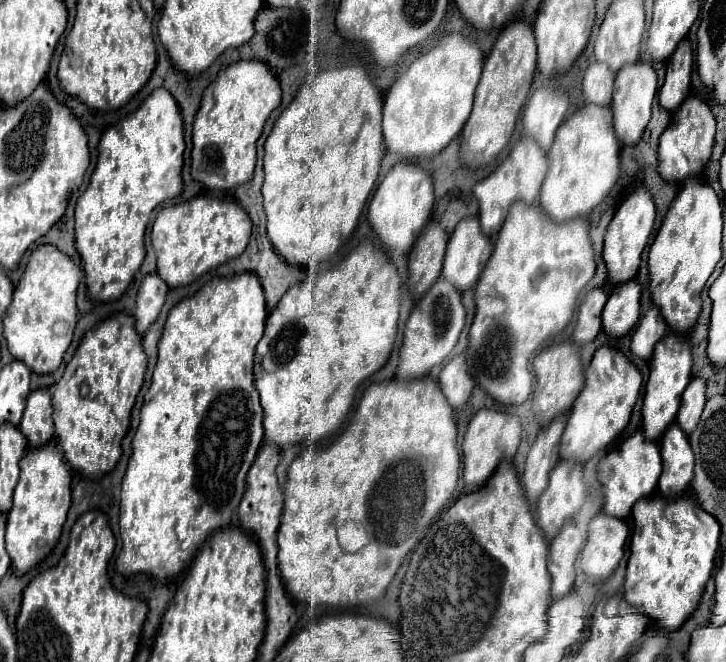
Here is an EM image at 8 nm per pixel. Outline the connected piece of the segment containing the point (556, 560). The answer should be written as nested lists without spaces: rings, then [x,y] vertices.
[[[570,521],[560,529],[556,541],[550,543],[550,555],[548,555],[548,571],[552,575],[552,587],[550,587],[550,597],[552,601],[562,599],[572,591],[576,569],[574,563],[584,547],[586,533]]]

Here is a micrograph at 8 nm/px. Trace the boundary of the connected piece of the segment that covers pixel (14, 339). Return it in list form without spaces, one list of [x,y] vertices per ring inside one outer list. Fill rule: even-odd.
[[[42,245],[30,255],[28,267],[14,291],[8,317],[4,317],[4,337],[14,359],[28,363],[34,373],[48,375],[64,361],[78,321],[76,289],[80,279],[80,267],[54,245]]]

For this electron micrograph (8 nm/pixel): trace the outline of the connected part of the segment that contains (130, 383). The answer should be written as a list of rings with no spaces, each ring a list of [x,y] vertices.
[[[120,313],[110,317],[110,321],[100,323],[84,335],[62,379],[50,389],[52,407],[56,403],[56,437],[72,469],[94,479],[116,467],[122,455],[120,445],[128,431],[130,413],[144,383],[146,363],[148,357],[142,349],[142,337],[136,333],[134,321],[128,315]]]

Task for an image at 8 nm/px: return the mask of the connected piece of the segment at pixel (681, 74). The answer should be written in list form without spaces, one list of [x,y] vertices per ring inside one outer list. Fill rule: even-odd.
[[[682,41],[668,61],[666,81],[660,89],[660,105],[666,111],[676,111],[688,97],[692,77],[692,49],[688,41]]]

